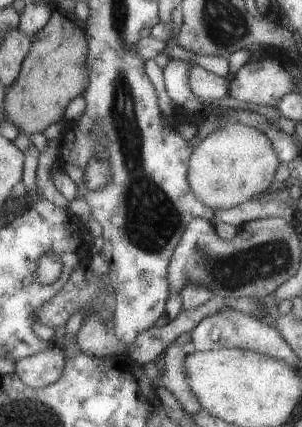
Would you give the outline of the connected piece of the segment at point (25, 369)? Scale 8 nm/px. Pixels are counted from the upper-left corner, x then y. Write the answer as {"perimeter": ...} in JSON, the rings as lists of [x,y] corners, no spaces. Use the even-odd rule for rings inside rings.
{"perimeter":[[[58,346],[16,361],[16,373],[29,387],[49,386],[59,380],[65,368],[67,356]]]}

